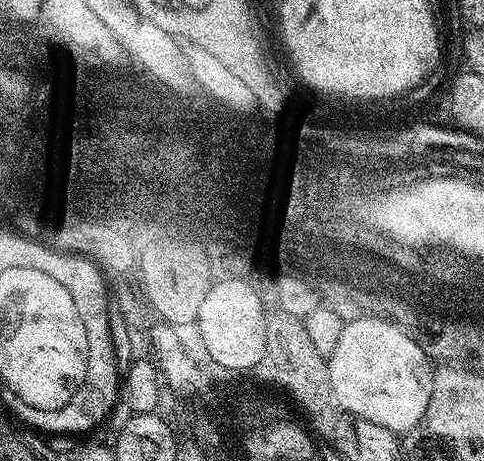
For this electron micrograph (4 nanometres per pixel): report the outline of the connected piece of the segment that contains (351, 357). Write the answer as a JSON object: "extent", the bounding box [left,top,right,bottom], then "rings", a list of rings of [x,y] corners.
{"extent":[327,317,432,436],"rings":[[[354,317],[345,321],[342,336],[334,352],[327,358],[330,372],[330,388],[335,405],[341,411],[358,416],[362,420],[370,420],[370,424],[378,424],[387,430],[393,430],[403,436],[413,430],[426,416],[426,408],[430,404],[432,391],[428,388],[428,366],[424,366],[424,358],[420,358],[420,350],[400,334],[400,330],[392,330],[392,326],[384,326],[384,322]]]}

